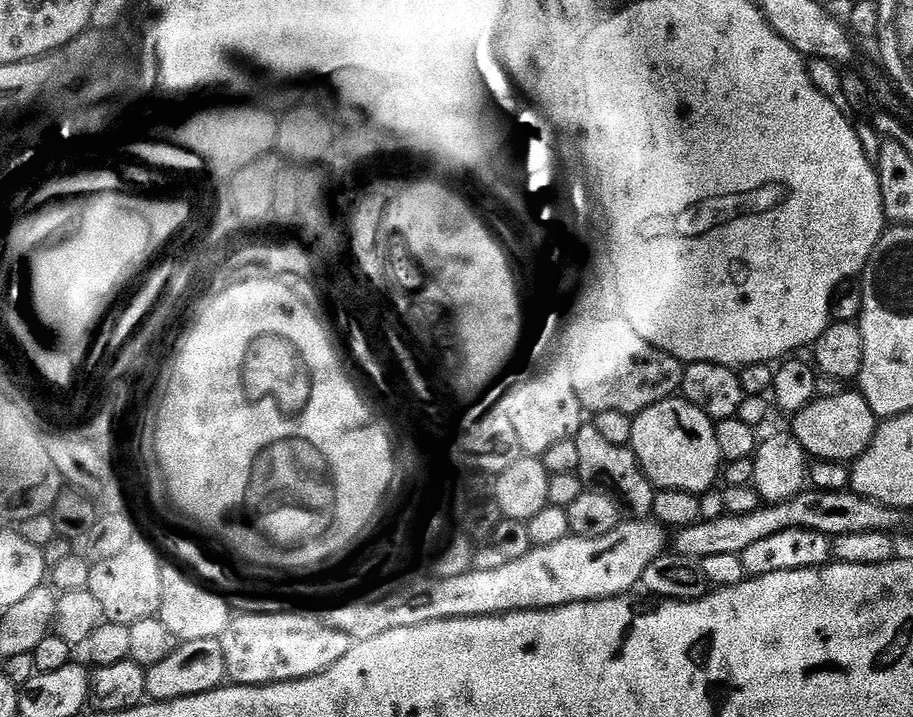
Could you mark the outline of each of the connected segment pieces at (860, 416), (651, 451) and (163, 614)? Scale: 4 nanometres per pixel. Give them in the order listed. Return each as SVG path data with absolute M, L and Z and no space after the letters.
M848 390L838 397L821 396L808 404L803 411L797 413L793 420L796 421L793 422L792 429L790 429L791 435L805 448L809 457L816 460L855 462L871 447L878 433L878 417L866 402L866 398L856 390Z
M669 398L639 413L634 444L640 465L657 489L705 494L722 476L725 458L717 425L711 416L687 398Z
M168 563L161 567L162 602L158 613L160 625L172 635L173 641L180 644L203 645L204 640L219 641L234 619L233 613L228 613L229 601L213 591L211 587L208 589L195 584L200 582L193 579L187 571L185 572L179 572L174 565Z

